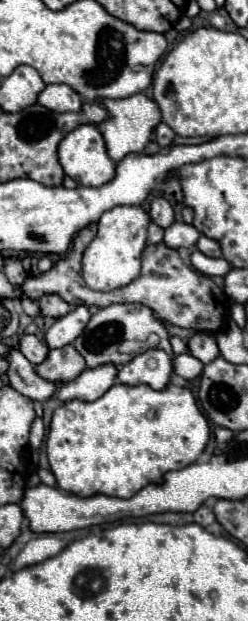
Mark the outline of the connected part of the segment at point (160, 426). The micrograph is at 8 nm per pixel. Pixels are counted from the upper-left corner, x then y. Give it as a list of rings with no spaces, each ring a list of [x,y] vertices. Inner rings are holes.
[[[115,383],[93,403],[75,399],[55,409],[47,435],[47,459],[61,491],[81,497],[103,493],[109,497],[117,495],[121,499],[129,499],[147,483],[161,481],[163,473],[195,463],[209,443],[209,437],[209,423],[199,411],[197,401],[189,389],[167,385],[167,389],[155,391],[149,385]]]

